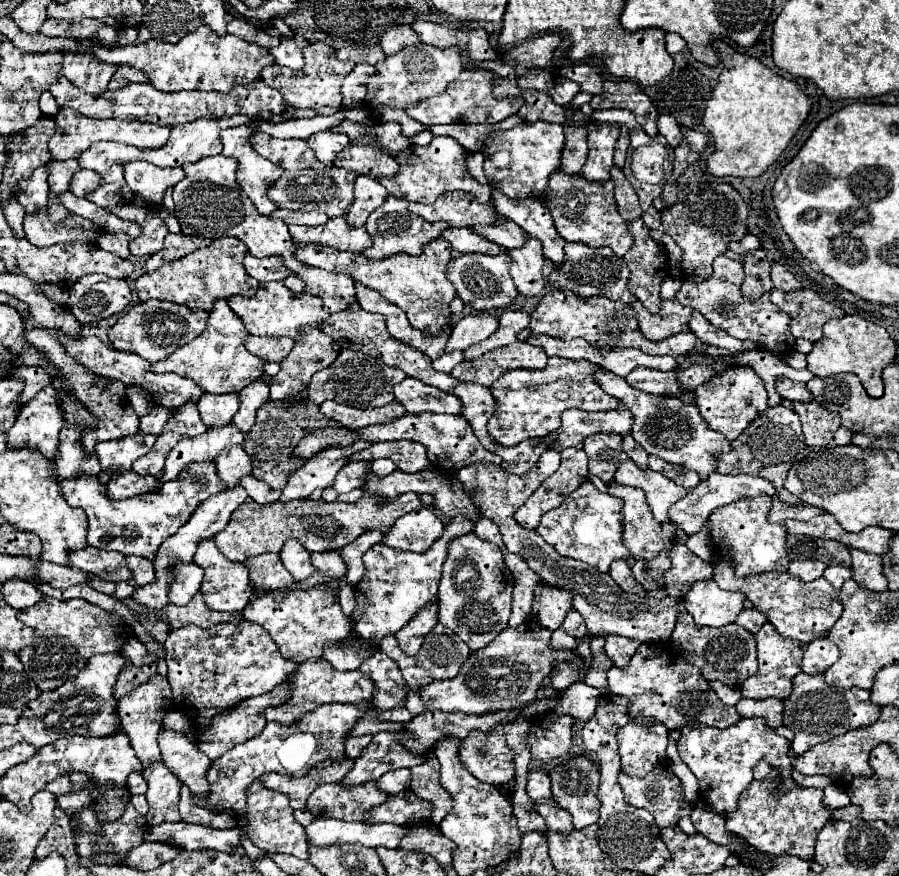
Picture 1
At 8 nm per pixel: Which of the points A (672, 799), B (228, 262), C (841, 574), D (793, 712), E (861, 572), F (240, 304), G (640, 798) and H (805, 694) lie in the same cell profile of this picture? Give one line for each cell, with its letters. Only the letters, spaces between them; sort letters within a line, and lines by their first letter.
A G
B
C
D H
E
F

